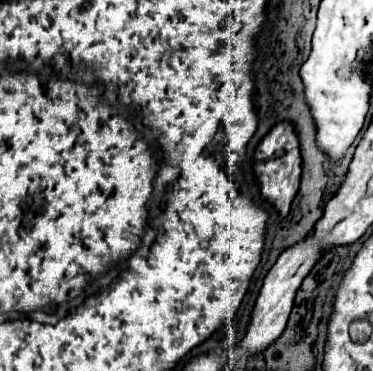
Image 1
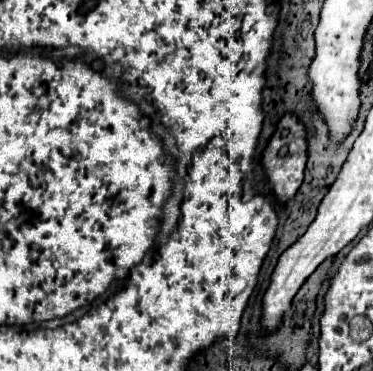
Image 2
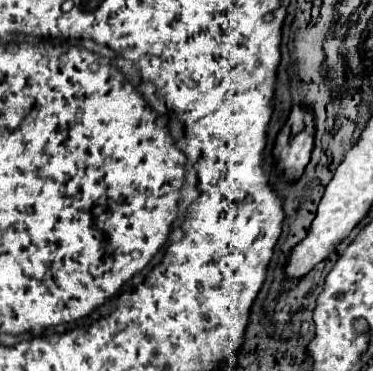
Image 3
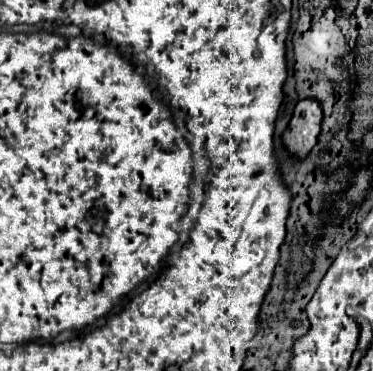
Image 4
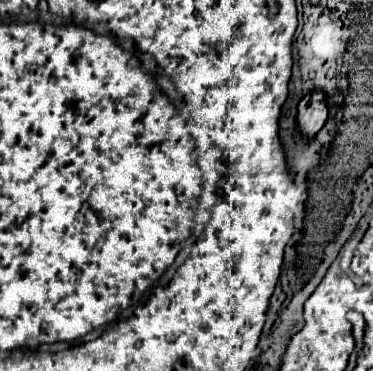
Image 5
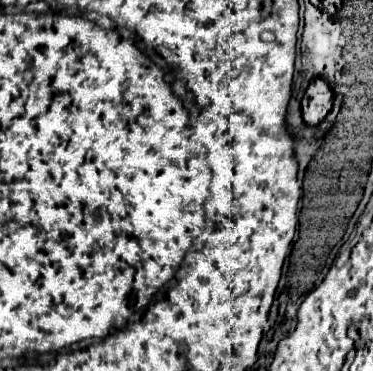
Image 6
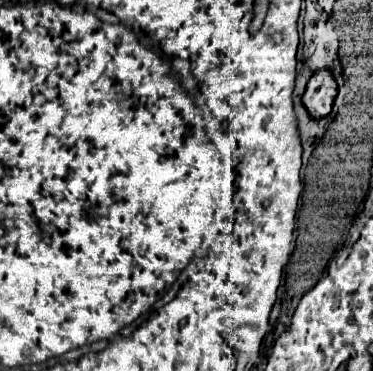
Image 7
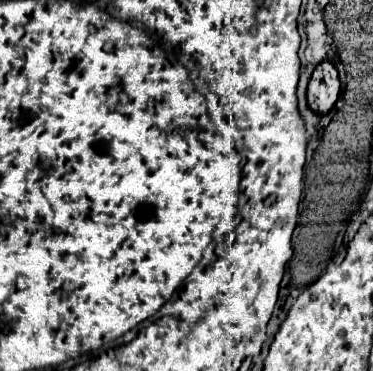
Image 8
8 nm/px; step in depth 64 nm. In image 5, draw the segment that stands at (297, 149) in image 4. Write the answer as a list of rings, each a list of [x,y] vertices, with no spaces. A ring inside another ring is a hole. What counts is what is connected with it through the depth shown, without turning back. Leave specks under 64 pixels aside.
[[[322,92],[306,94],[300,100],[296,124],[298,124],[298,132],[302,134],[302,138],[312,140],[324,126],[326,118],[328,118],[328,108],[326,108],[326,100],[324,100]]]

